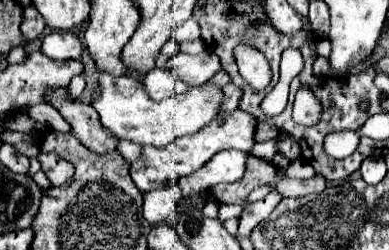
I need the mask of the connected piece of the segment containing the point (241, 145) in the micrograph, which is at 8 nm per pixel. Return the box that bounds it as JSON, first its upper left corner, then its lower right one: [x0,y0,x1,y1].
[130,109,258,191]

